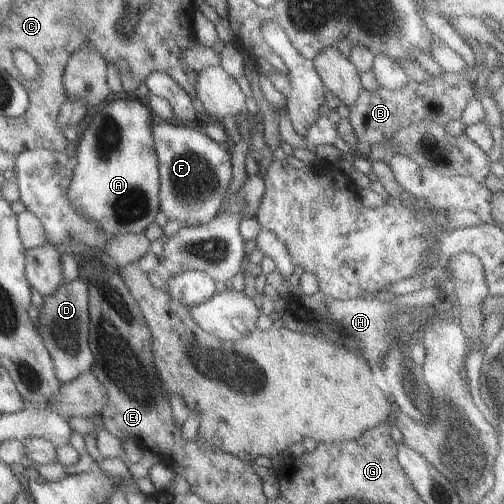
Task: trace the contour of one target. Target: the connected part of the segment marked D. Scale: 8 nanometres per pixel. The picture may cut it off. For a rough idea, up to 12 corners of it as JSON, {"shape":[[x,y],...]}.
{"shape":[[86,281],[42,296],[35,327],[62,385],[90,370]]}

